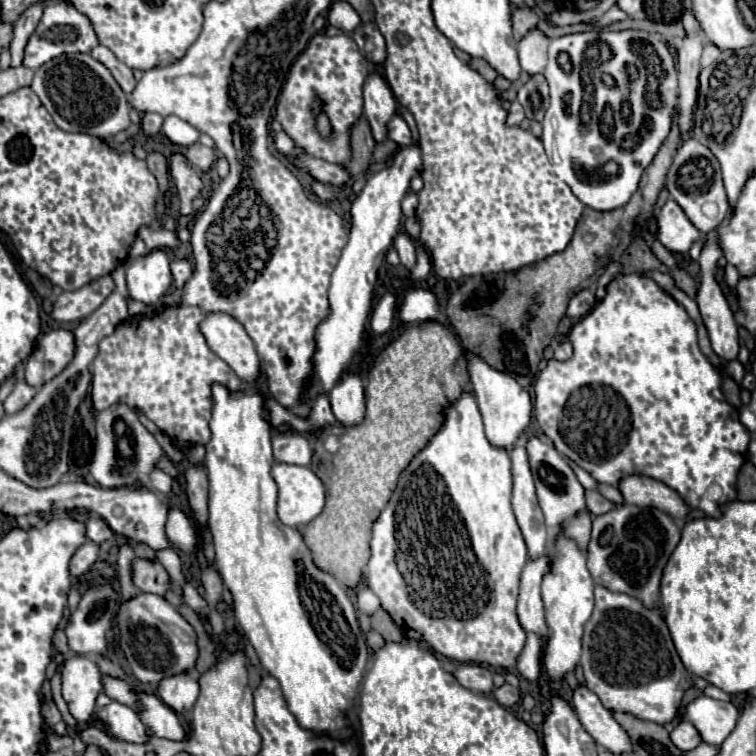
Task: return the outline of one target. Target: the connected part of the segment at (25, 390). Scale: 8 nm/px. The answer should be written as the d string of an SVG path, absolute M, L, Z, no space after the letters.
M22 376L16 378L16 384L14 384L14 390L10 392L10 396L4 400L4 410L6 414L14 414L18 412L20 408L24 408L32 396L36 394L36 388L32 388Z

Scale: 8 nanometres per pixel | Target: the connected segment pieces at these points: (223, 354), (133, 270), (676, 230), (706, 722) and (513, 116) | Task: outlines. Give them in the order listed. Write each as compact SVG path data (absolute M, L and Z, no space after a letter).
M206 312L204 316L200 332L210 350L218 354L238 374L238 378L248 384L256 382L260 376L260 360L244 326L224 312Z
M154 250L144 258L130 258L130 266L126 268L126 282L128 282L130 298L138 302L158 302L172 286L172 274L170 274L168 264L170 262L164 250Z
M672 198L658 212L658 240L670 252L688 252L690 246L700 238L700 230L688 220L684 210Z
M700 696L686 706L686 718L696 726L706 744L722 744L732 734L740 710L732 702Z
M516 100L516 102L512 102L512 106L510 106L510 110L508 110L508 124L520 124L524 120L524 110L522 110L522 106L520 106L520 102Z

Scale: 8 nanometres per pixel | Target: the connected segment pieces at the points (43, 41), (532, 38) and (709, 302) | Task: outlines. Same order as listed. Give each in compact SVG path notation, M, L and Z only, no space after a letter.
M58 2L46 6L42 20L38 22L34 34L30 36L30 42L26 44L24 50L24 60L22 66L36 70L44 62L60 56L60 54L70 54L70 52L90 52L94 46L98 46L98 38L94 34L94 28L90 26L90 20L80 14L70 2Z
M532 30L528 36L524 36L518 42L518 60L522 72L526 72L528 76L542 74L548 58L546 50L548 50L548 38L540 30Z
M706 246L700 254L700 272L702 272L702 286L698 290L698 296L696 296L696 302L700 306L700 314L702 314L702 320L704 320L704 326L708 328L708 336L710 336L710 342L712 342L712 350L724 360L724 362L732 362L736 360L738 356L738 326L736 326L736 320L734 320L734 314L718 286L718 282L714 280L714 268L716 268L716 260L722 256L722 250L720 246Z

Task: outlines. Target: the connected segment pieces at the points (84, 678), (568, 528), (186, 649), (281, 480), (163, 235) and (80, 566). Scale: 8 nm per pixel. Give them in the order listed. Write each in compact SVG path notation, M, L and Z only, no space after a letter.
M70 656L62 668L62 696L72 716L84 724L94 712L96 696L104 690L104 674L98 664L86 656Z
M580 514L570 518L570 522L564 526L562 534L578 544L578 548L588 554L588 542L590 542L590 526L594 516L592 514Z
M138 594L134 600L122 602L116 624L120 630L122 652L140 682L156 684L166 676L194 670L198 656L196 634L192 626L176 612L176 608L170 606L162 596Z
M274 464L272 478L278 484L278 518L282 524L302 528L324 508L324 484L306 466Z
M142 226L138 230L138 236L142 234L142 240L146 242L146 248L148 252L154 250L154 248L170 248L170 250L176 250L178 246L178 238L176 238L176 232L168 232L168 230L152 230L148 226Z
M90 540L84 542L70 560L70 574L78 576L78 574L88 572L98 562L98 558L100 558L100 544L90 542Z

